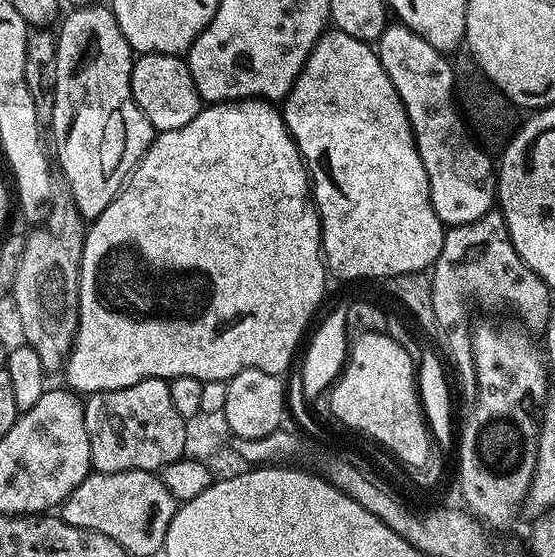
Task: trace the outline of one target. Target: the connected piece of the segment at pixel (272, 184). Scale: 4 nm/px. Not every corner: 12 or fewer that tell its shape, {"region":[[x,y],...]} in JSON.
{"region":[[267,100],[156,133],[66,385],[282,375],[327,286]]}

